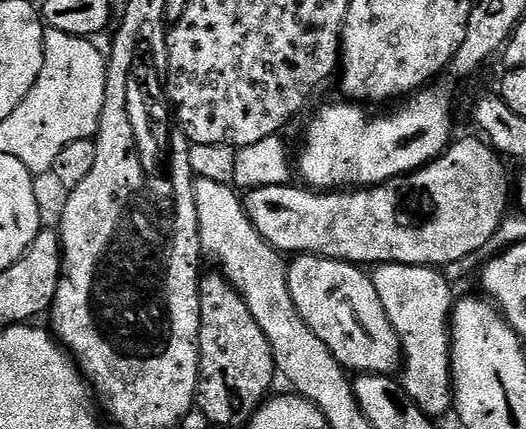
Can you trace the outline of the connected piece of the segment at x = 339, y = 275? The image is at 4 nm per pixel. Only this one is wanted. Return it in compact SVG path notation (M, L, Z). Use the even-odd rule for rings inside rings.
M315 254L297 255L286 272L292 304L296 304L304 324L328 344L332 356L347 371L393 375L404 362L402 339L392 328L384 304L380 304L373 277L362 270L361 265L352 262L337 262Z

